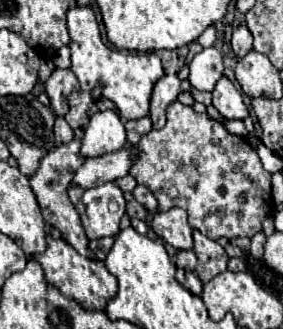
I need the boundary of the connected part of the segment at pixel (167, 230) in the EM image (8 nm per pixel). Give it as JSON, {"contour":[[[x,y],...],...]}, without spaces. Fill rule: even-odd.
{"contour":[[[172,208],[168,212],[156,212],[152,230],[176,250],[192,250],[192,228],[188,224],[186,210]]]}

